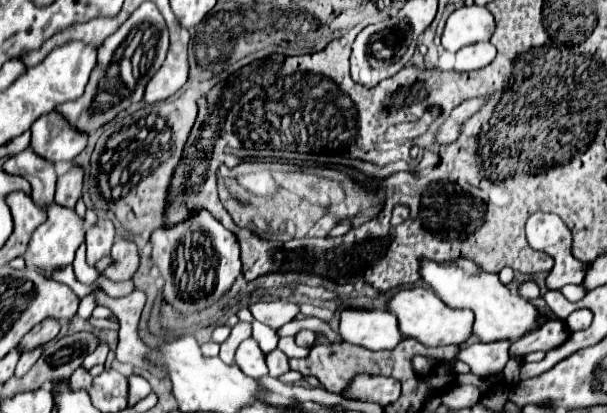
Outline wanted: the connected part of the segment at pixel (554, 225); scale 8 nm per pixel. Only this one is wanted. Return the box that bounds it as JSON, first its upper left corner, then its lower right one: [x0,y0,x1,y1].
[525,212,570,289]

